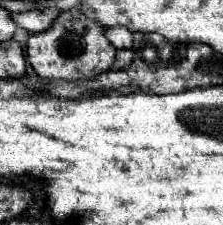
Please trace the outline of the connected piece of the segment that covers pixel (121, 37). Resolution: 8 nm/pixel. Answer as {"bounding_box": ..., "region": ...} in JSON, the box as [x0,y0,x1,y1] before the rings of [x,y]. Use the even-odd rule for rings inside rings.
{"bounding_box":[102,25,132,49],"region":[[[114,25],[114,27],[102,27],[106,39],[116,47],[116,49],[130,49],[132,47],[132,33],[126,31],[126,27],[122,25]]]}

